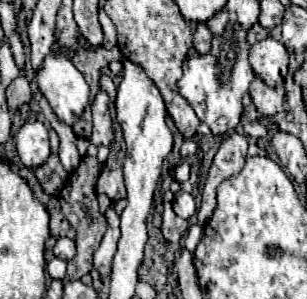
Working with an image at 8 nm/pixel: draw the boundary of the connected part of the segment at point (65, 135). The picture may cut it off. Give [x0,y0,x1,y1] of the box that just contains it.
[40,98,80,172]

